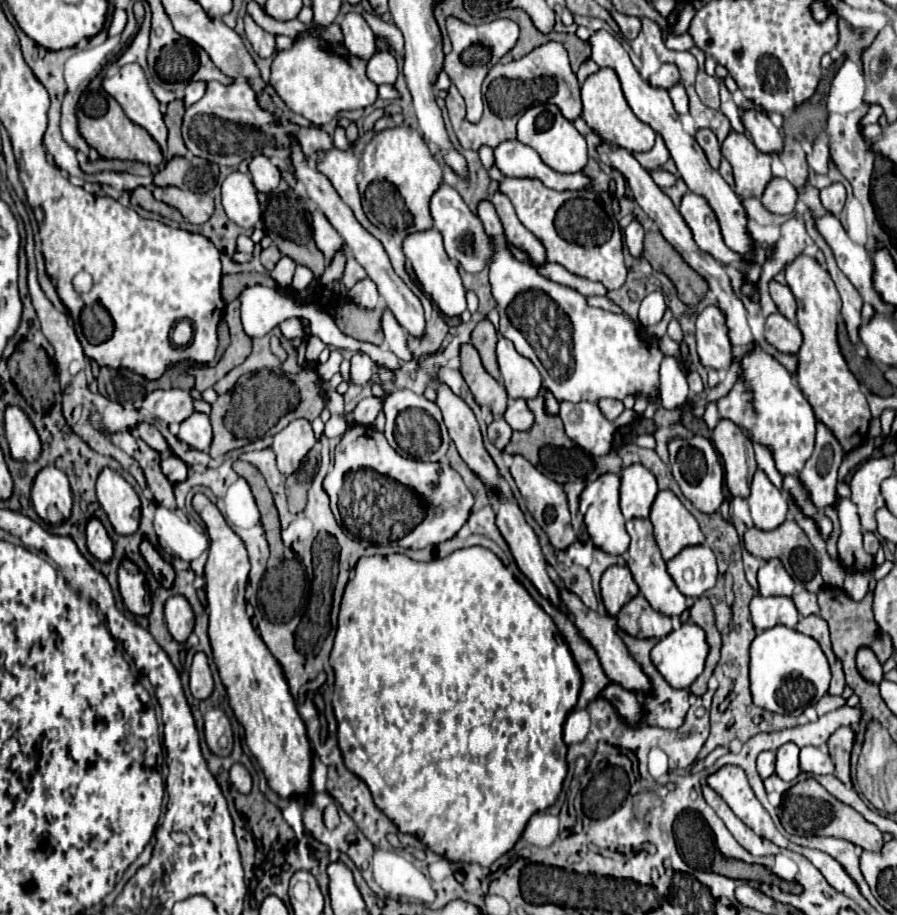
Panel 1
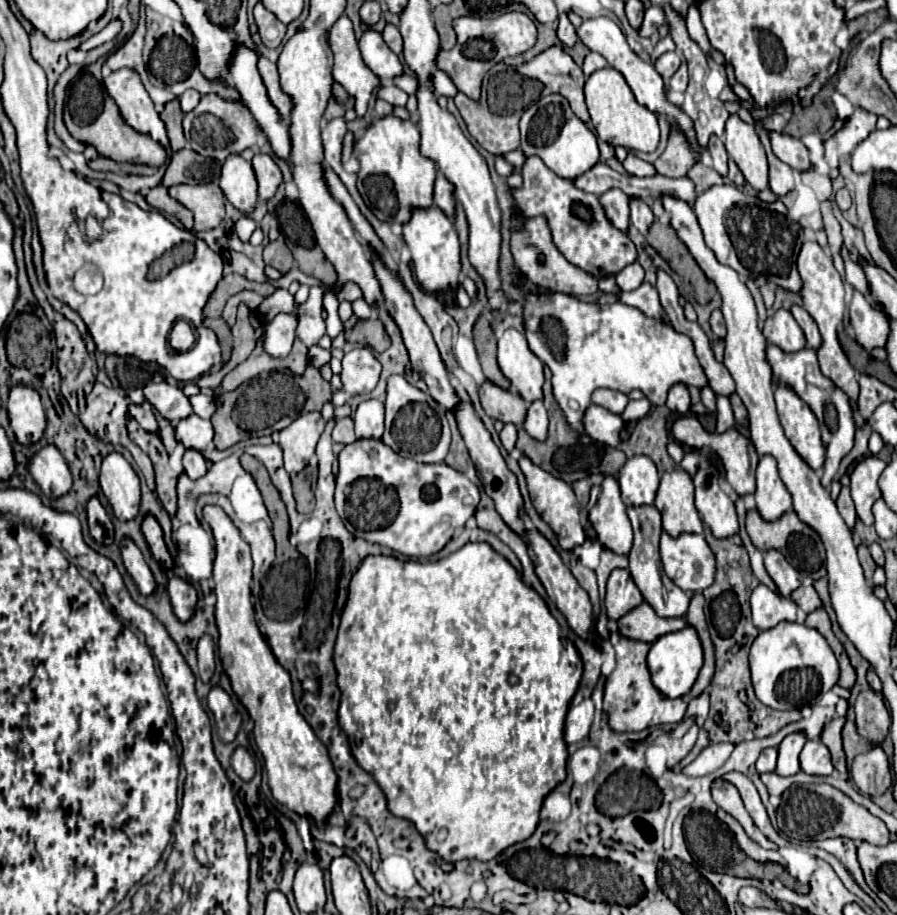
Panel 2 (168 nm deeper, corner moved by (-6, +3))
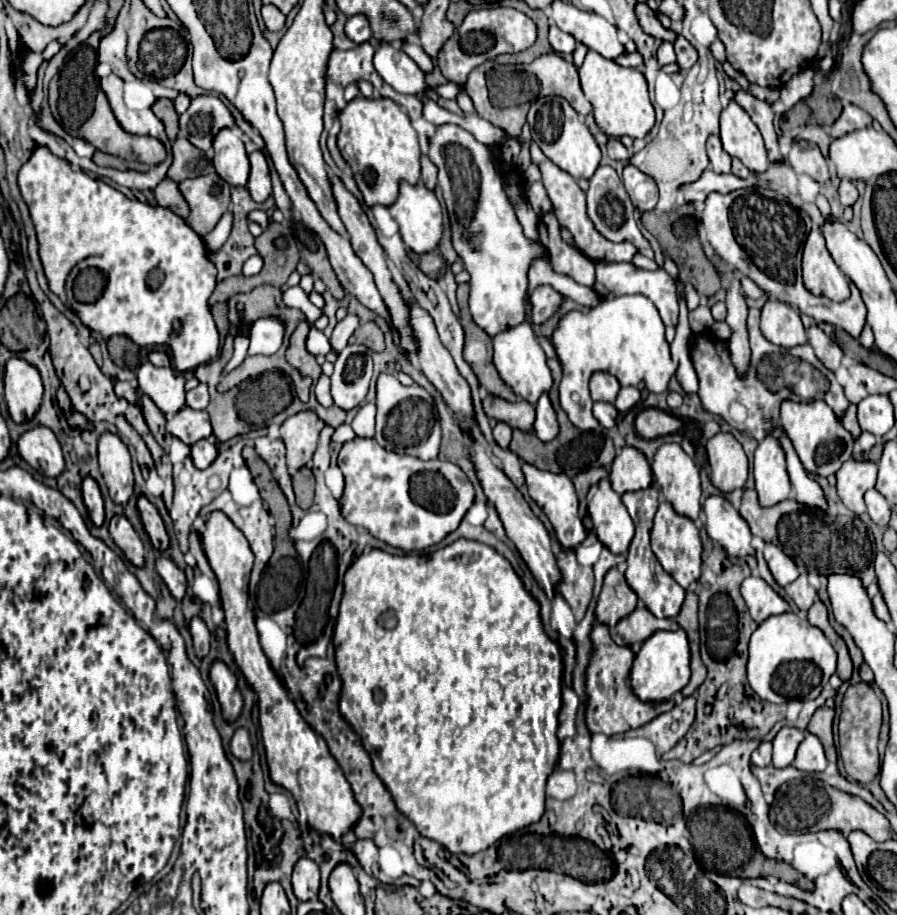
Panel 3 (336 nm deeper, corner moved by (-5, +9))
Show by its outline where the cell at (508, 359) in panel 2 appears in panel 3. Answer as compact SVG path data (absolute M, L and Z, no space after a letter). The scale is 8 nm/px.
M523 322L519 326L515 326L515 328L509 328L509 330L501 332L501 334L497 334L493 338L493 348L495 348L493 364L495 364L497 372L499 372L499 376L503 378L503 382L507 386L513 388L513 392L519 398L535 404L537 398L543 392L549 392L549 388L553 384L551 370L549 370L549 366L545 362L545 352L541 350L541 346L539 346L529 322Z

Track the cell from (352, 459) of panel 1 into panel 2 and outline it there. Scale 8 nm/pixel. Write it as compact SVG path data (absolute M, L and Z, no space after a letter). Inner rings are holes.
M356 440L348 446L338 456L338 474L335 478L334 502L336 510L344 520L344 504L346 498L344 490L352 486L358 478L378 478L386 486L394 486L398 492L400 508L398 508L398 518L392 520L390 526L378 528L372 532L360 532L356 530L356 536L362 536L366 540L380 546L388 546L404 556L412 558L426 558L436 554L446 546L446 542L452 538L454 530L464 526L466 520L476 512L480 494L478 488L462 474L456 472L454 468L446 464L420 464L410 458L402 458L400 454L392 452L388 446L384 446L382 440ZM424 486L436 486L438 488L438 498L428 502L422 498Z

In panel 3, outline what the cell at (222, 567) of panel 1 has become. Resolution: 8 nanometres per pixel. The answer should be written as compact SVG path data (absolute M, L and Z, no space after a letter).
M215 510L205 522L201 542L203 542L205 556L219 582L219 596L225 614L229 652L233 654L235 664L243 672L249 688L257 694L259 726L261 726L269 776L273 784L291 792L298 810L307 810L304 816L308 817L310 828L339 840L357 822L357 818L361 816L361 808L355 802L353 790L345 780L343 770L331 756L325 740L301 718L299 710L289 698L287 688L271 668L269 658L265 656L259 644L255 618L247 606L249 574L255 560L255 556L251 556L247 538L243 536L243 532L239 532L239 528L235 528L235 524L231 524L231 520L227 520L227 514Z

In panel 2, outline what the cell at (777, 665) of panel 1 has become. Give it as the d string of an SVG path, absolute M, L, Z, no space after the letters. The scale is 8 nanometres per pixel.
M780 622L756 636L750 648L750 672L762 704L774 710L800 710L838 682L838 660L818 630L798 622Z

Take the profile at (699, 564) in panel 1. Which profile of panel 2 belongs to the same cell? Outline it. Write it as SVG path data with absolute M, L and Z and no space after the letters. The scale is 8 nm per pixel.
M662 532L660 556L664 574L684 592L702 592L714 582L714 554L702 534L672 538Z

